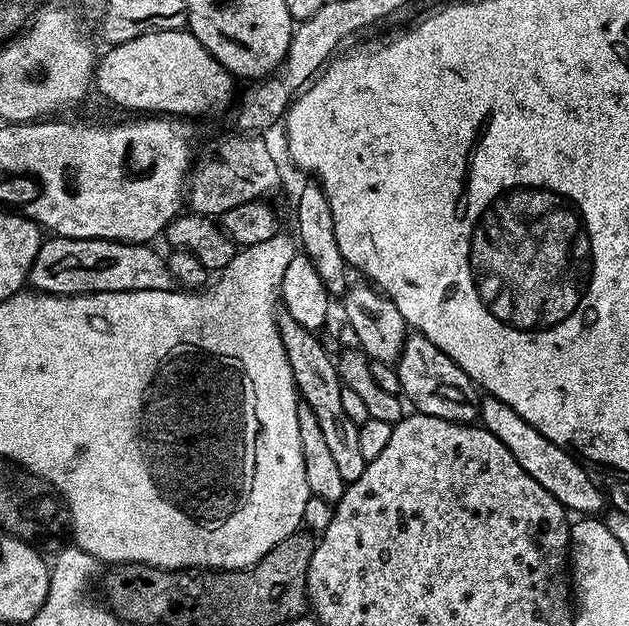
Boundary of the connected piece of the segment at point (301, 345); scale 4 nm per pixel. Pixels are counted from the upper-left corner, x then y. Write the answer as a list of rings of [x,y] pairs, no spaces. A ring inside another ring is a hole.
[[[282,313],[278,316],[278,328],[280,337],[284,341],[284,351],[288,357],[288,363],[292,365],[292,377],[294,385],[298,388],[301,402],[316,413],[316,421],[320,421],[320,429],[324,432],[324,438],[332,452],[338,466],[340,477],[344,477],[347,485],[355,483],[364,473],[368,460],[360,454],[360,437],[358,436],[358,424],[351,421],[344,413],[344,404],[340,401],[342,392],[342,378],[338,376],[338,364],[335,356],[326,352],[324,344],[318,340],[315,332],[304,329],[296,317]]]

